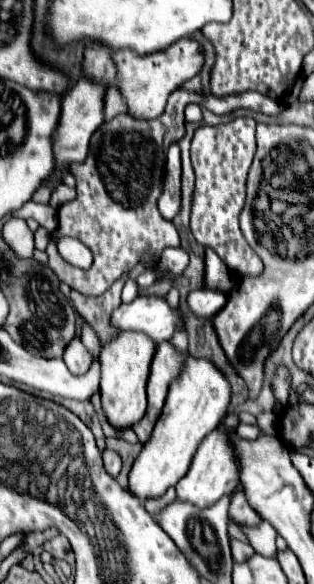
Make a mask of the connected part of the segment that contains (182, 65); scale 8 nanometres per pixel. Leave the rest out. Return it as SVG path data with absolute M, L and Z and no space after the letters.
M181 39L169 49L149 55L137 55L131 49L119 49L113 51L113 59L117 61L117 83L123 99L129 105L129 115L137 119L155 119L165 111L169 95L201 71L205 53L195 39Z

